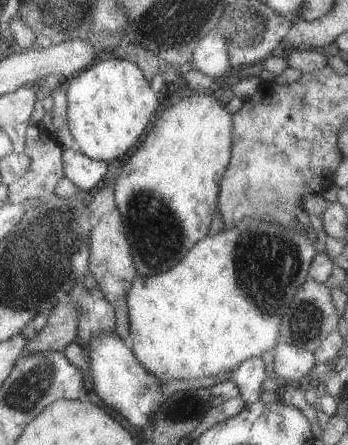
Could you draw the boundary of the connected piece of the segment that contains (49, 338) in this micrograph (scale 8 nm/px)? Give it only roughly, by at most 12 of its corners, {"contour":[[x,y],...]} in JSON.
{"contour":[[53,308],[45,328],[30,339],[21,359],[63,351],[75,342],[77,308]]}

